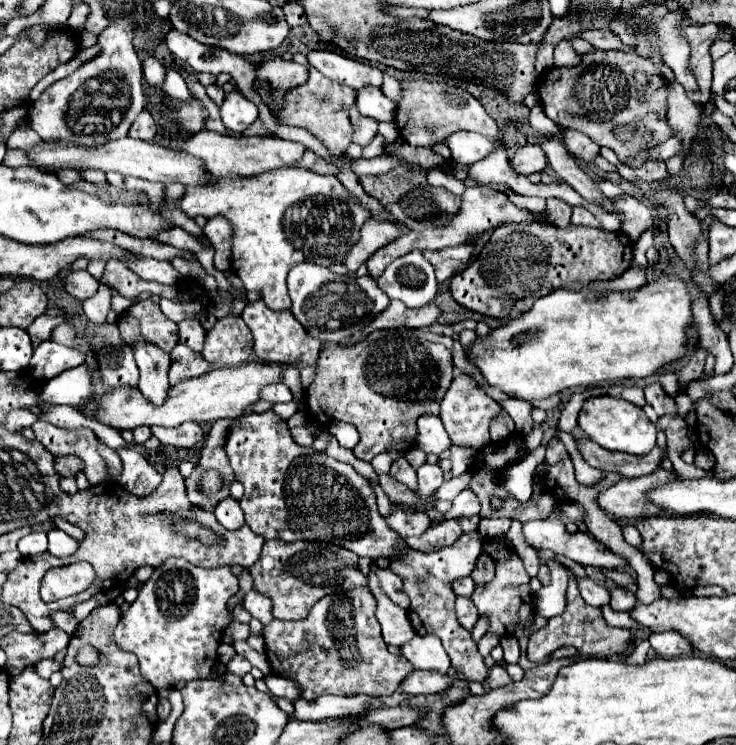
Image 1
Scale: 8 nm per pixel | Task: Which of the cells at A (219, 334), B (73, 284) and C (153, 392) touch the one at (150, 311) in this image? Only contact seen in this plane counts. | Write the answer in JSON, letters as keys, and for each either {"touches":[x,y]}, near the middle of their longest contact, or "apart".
{"A":"apart","B":"apart","C":{"touches":[152,343]}}

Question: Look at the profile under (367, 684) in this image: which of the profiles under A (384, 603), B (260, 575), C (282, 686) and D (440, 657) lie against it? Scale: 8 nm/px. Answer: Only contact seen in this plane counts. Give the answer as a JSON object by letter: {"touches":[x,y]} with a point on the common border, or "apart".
{"A":{"touches":[376,616]},"B":{"touches":[317,601]},"C":{"touches":[290,679]},"D":{"touches":[408,661]}}

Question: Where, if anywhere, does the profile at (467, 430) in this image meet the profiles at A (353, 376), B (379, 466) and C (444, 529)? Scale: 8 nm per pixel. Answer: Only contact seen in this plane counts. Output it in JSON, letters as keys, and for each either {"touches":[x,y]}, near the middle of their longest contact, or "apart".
{"A":{"touches":[444,395]},"B":"apart","C":"apart"}

